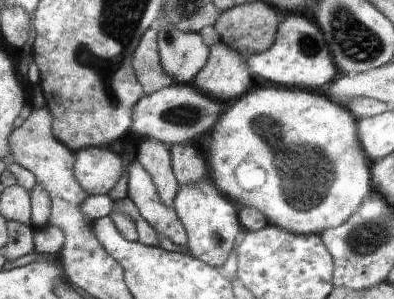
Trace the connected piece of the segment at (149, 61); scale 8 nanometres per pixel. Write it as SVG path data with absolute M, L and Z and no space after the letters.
M152 26L143 33L139 45L135 48L131 65L137 81L143 87L144 95L149 95L175 82L163 71L158 53L158 30Z

